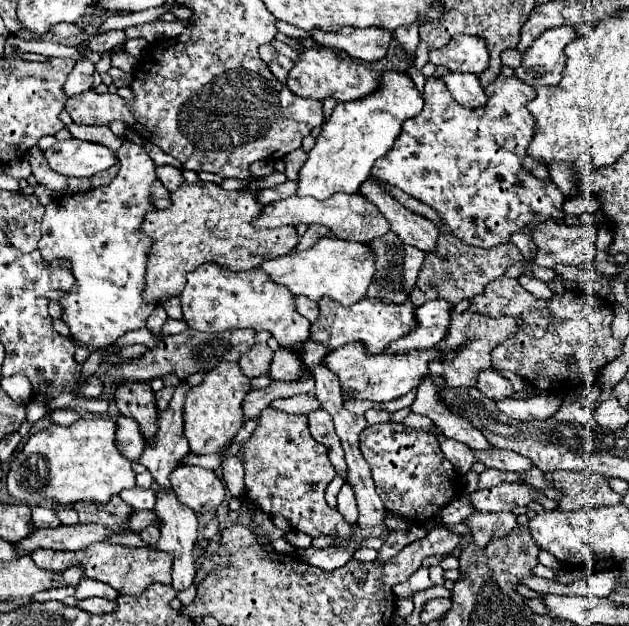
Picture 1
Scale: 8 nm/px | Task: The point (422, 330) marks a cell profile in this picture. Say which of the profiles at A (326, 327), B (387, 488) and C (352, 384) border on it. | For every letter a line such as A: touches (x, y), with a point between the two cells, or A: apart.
A: touches (404, 334)
B: apart
C: touches (407, 353)

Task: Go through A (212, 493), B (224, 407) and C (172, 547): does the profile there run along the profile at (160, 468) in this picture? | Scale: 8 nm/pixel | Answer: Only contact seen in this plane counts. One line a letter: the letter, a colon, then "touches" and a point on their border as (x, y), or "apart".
A: touches (170, 474)
B: touches (183, 421)
C: touches (160, 484)

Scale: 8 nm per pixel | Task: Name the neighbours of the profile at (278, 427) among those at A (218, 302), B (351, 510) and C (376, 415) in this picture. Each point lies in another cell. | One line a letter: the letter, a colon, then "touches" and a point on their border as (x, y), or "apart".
A: apart
B: touches (343, 517)
C: apart

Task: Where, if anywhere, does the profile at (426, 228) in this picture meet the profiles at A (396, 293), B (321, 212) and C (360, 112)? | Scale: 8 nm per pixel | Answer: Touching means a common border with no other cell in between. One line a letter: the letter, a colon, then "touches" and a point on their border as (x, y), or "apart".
A: touches (406, 242)
B: touches (375, 208)
C: touches (363, 183)

